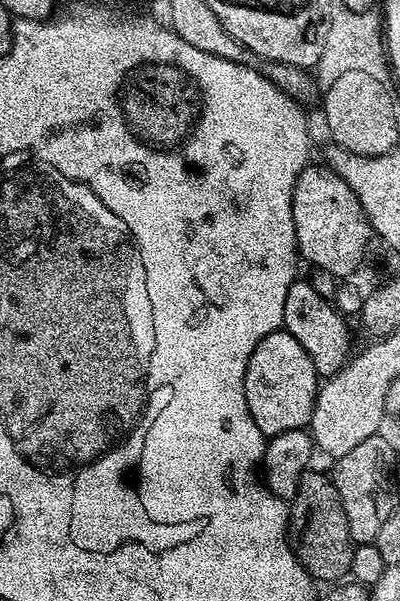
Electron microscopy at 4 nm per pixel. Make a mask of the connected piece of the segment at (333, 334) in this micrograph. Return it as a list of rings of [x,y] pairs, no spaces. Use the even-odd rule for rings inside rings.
[[[306,279],[294,280],[292,287],[288,287],[288,299],[284,299],[282,324],[285,332],[291,333],[296,343],[300,343],[304,351],[308,351],[319,378],[322,379],[339,373],[352,353],[350,329],[346,326],[345,319],[333,309],[334,307],[331,302],[318,295]]]

